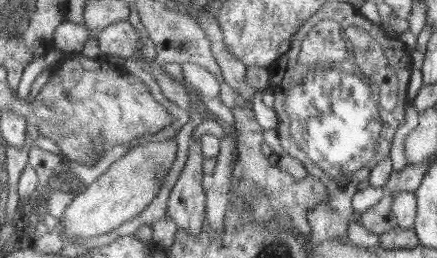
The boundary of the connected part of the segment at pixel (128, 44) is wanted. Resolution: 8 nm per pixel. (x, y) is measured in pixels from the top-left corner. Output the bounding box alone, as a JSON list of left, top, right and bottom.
[98,20,141,62]

